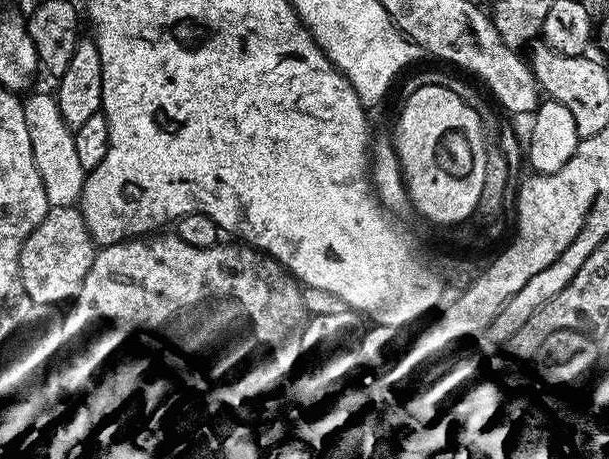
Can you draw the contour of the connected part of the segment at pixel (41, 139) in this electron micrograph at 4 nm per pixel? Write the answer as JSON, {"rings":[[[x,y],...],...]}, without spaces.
{"rings":[[[34,94],[25,96],[22,108],[24,122],[28,125],[28,137],[32,137],[32,157],[36,161],[36,169],[40,173],[44,193],[51,207],[75,206],[82,198],[88,172],[76,157],[73,130],[64,121],[64,117],[60,117],[58,101],[53,94]]]}

